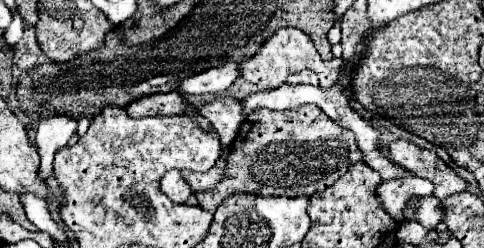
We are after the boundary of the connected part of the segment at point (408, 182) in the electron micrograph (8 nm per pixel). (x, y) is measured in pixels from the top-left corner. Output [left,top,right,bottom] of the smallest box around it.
[378,176,434,222]

